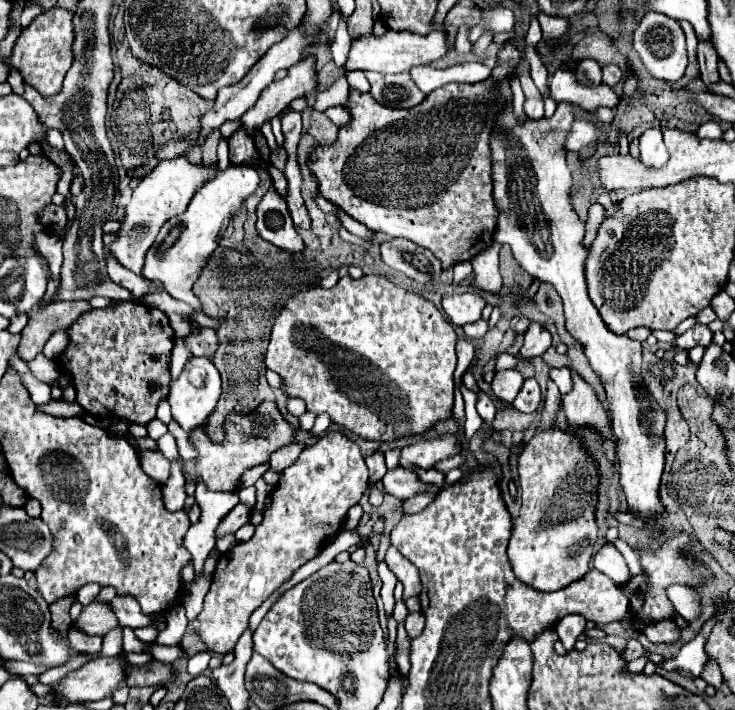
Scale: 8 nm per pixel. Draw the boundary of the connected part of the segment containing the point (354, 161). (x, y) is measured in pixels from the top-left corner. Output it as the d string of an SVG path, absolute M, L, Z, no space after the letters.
M504 42L500 54L498 54L498 62L496 66L492 68L492 76L482 80L482 82L476 82L476 84L446 84L442 88L436 88L434 92L430 92L424 102L420 102L418 106L410 108L410 110L392 110L392 108L386 108L386 106L380 106L370 94L360 94L356 90L350 90L350 100L348 100L348 108L350 108L350 114L352 114L352 122L346 126L346 128L340 128L340 134L338 134L338 140L334 146L318 146L316 152L312 154L312 160L310 160L310 170L316 174L318 178L318 192L338 204L346 214L350 214L354 220L362 222L366 228L374 230L374 232L384 232L392 238L400 236L400 238L408 238L412 242L418 242L420 246L432 250L440 260L442 260L442 268L448 270L452 268L454 264L458 262L470 262L476 254L480 254L482 250L486 250L490 244L492 244L492 238L494 238L494 230L496 230L496 222L498 222L498 208L494 204L494 180L492 180L492 160L490 160L490 134L492 134L492 128L494 128L494 122L498 120L498 116L504 112L504 108L508 104L512 104L512 88L510 82L510 74L516 74L518 72L518 64L514 62L520 62L518 58L518 50L512 42Z

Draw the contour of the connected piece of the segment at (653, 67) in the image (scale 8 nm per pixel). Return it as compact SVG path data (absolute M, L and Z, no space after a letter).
M654 12L644 14L638 28L634 30L634 42L632 44L634 44L634 50L638 52L644 68L654 78L664 78L664 80L682 78L686 64L688 64L688 54L686 54L684 32L676 20L672 20L664 14L654 14Z

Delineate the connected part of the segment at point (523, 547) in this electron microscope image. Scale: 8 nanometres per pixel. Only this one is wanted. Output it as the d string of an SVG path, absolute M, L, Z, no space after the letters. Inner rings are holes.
M548 380L540 424L518 458L522 508L520 516L514 520L508 546L508 558L516 578L542 592L554 592L560 590L558 586L564 588L580 580L590 570L598 538L594 512L598 504L600 472L580 436L568 428L562 430L556 426L558 406L560 390Z

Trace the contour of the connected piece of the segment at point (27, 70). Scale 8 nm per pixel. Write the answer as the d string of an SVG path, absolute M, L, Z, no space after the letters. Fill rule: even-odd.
M50 8L36 16L30 26L22 28L10 56L10 66L20 72L26 84L36 88L42 96L58 94L64 74L72 66L72 12L62 8Z

